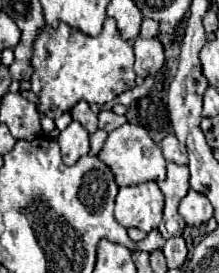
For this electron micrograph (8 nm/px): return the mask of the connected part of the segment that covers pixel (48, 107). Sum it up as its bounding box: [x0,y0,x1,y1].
[30,19,134,119]

